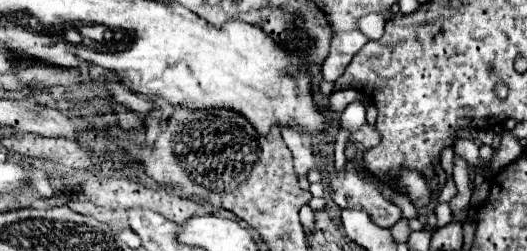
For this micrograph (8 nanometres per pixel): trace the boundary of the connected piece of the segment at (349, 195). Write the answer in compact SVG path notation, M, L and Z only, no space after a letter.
M347 164L345 172L341 174L335 170L331 172L331 188L337 206L365 210L369 218L381 228L391 228L401 218L401 210L385 200L375 184L365 182L353 170L353 164Z

